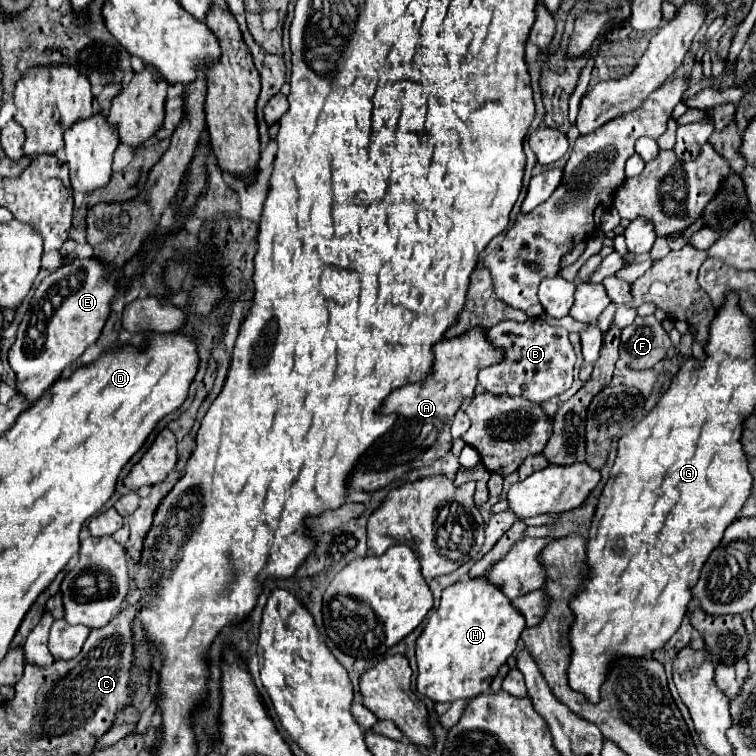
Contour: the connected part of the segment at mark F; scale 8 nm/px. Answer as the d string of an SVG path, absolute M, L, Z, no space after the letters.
M638 316L620 336L620 360L634 370L654 368L664 360L672 346L670 336L664 338L664 328L656 316Z

